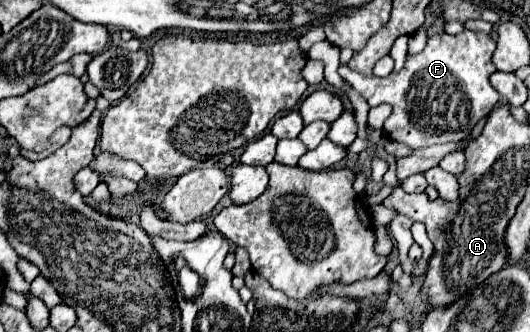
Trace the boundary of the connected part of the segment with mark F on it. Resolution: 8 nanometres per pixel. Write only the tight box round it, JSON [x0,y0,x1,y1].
[338,30,500,150]

